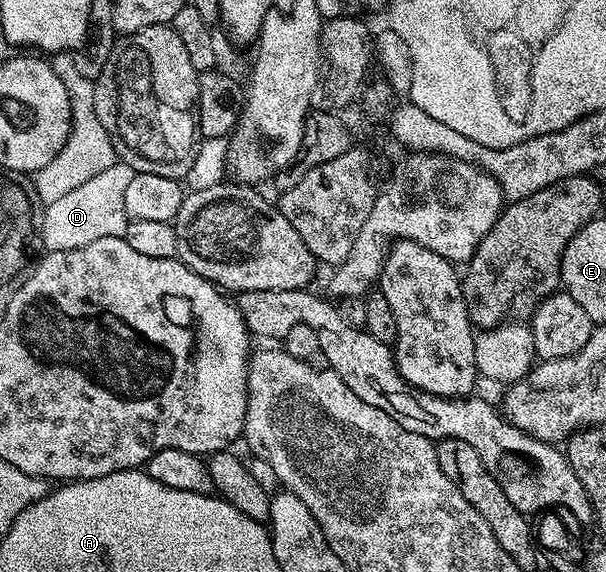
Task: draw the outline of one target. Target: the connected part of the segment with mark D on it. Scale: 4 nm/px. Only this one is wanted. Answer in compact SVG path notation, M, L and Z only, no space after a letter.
M116 162L97 177L66 193L55 203L44 208L41 233L48 252L81 249L101 237L120 237L129 222L125 213L125 188L129 186L133 172L123 163Z

